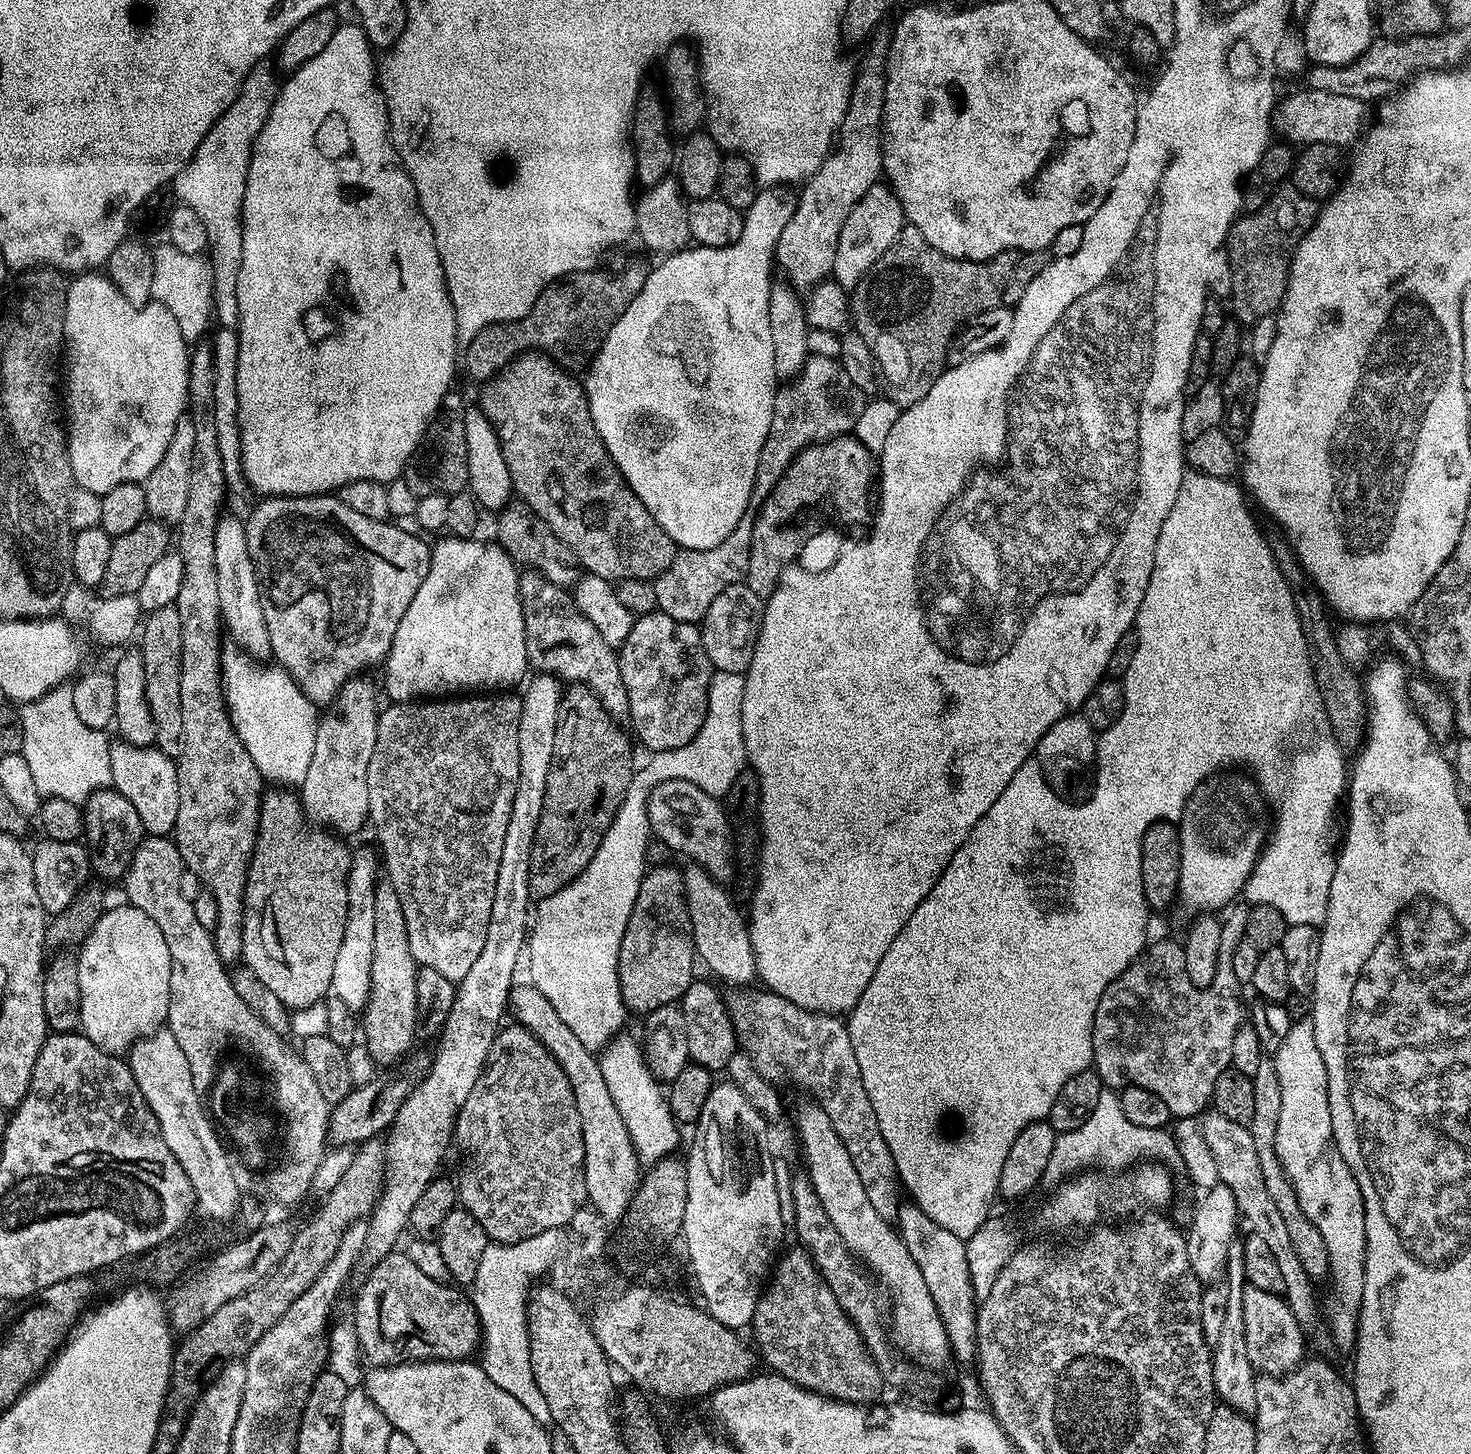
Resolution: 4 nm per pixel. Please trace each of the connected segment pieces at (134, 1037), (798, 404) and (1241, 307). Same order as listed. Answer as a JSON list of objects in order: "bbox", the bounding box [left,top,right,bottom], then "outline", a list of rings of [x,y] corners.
[{"bbox":[78,903,170,1054],"outline":[[[121,903],[121,908],[109,907],[98,918],[94,930],[78,948],[78,986],[80,987],[79,1031],[94,1046],[113,1054],[127,1053],[128,1049],[153,1032],[165,1027],[170,1002],[170,950],[158,922],[131,904]]]},{"bbox":[752,355,865,504],"outline":[[[809,355],[804,369],[791,383],[777,391],[770,434],[766,438],[766,446],[762,446],[762,458],[758,458],[752,504],[763,504],[782,478],[783,472],[804,448],[832,440],[835,436],[849,435],[858,422],[865,403],[865,393],[850,380],[839,359]]]},{"bbox":[1226,190,1317,326],"outline":[[[1295,190],[1289,193],[1289,196],[1277,194],[1268,203],[1262,205],[1258,211],[1241,215],[1233,222],[1232,229],[1228,231],[1226,251],[1234,274],[1234,286],[1230,297],[1233,312],[1231,315],[1241,325],[1251,326],[1254,322],[1258,322],[1258,318],[1272,316],[1279,309],[1284,297],[1284,287],[1288,285],[1288,261],[1291,260],[1292,252],[1296,249],[1298,241],[1308,233],[1312,223],[1316,220],[1317,201]]]}]

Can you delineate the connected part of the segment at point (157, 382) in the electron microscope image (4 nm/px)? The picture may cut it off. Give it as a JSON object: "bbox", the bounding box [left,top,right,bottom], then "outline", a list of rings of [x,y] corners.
{"bbox":[64,270,190,496],"outline":[[[89,270],[77,275],[68,285],[64,344],[66,364],[68,360],[66,435],[75,487],[104,496],[114,486],[143,482],[154,466],[162,462],[162,454],[166,454],[166,446],[174,438],[174,426],[178,426],[188,408],[190,344],[182,338],[174,314],[155,302],[143,304],[141,308],[134,306],[107,275]]]}

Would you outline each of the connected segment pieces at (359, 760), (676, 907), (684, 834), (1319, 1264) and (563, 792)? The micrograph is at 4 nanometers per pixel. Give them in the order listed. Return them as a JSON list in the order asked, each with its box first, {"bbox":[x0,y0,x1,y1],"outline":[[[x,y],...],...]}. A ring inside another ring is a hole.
[{"bbox":[298,674,380,838],"outline":[[[364,674],[353,676],[344,683],[334,701],[336,712],[319,717],[314,758],[310,758],[310,770],[306,770],[306,778],[298,785],[300,805],[308,819],[344,838],[369,823],[366,770],[370,770],[374,742],[378,742],[380,717],[376,708],[376,688],[366,677]]]},{"bbox":[618,864,698,1014],"outline":[[[660,864],[657,868],[649,867],[638,886],[638,898],[634,898],[634,910],[630,910],[626,934],[622,934],[622,946],[618,950],[618,980],[625,1009],[629,1013],[647,1014],[667,1004],[675,1005],[692,984],[692,967],[697,967],[697,964],[698,957],[690,926],[690,910],[686,906],[684,893],[683,871],[679,867],[671,868],[668,864]]]},{"bbox":[648,780,734,882],"outline":[[[667,780],[657,784],[648,799],[648,821],[655,839],[660,839],[670,851],[681,852],[689,856],[689,861],[702,865],[717,882],[728,882],[726,880],[732,876],[732,862],[734,864],[734,828],[728,825],[727,815],[725,805],[717,797],[698,790],[694,782],[685,780]]]},{"bbox":[1250,1058,1327,1278],"outline":[[[1265,1058],[1258,1066],[1258,1074],[1252,1077],[1252,1085],[1254,1086],[1254,1118],[1250,1131],[1254,1138],[1254,1151],[1258,1153],[1258,1162],[1262,1166],[1262,1178],[1266,1178],[1266,1190],[1270,1190],[1270,1198],[1274,1198],[1278,1211],[1286,1221],[1286,1230],[1290,1233],[1294,1250],[1298,1250],[1298,1258],[1302,1261],[1306,1274],[1310,1274],[1313,1278],[1327,1277],[1326,1242],[1322,1234],[1318,1234],[1318,1226],[1314,1226],[1314,1222],[1310,1222],[1310,1218],[1306,1218],[1306,1214],[1302,1212],[1300,1199],[1296,1196],[1294,1186],[1288,1181],[1288,1175],[1284,1173],[1284,1167],[1276,1153],[1278,1113],[1282,1110],[1282,1086],[1278,1086],[1276,1066],[1271,1059]]]},{"bbox":[530,686,634,901],"outline":[[[572,686],[560,697],[560,713],[554,734],[554,754],[550,762],[550,774],[546,774],[546,796],[542,802],[542,816],[538,818],[538,830],[534,834],[534,850],[530,854],[530,894],[537,901],[550,894],[558,894],[594,858],[594,850],[602,842],[622,798],[632,781],[634,763],[632,748],[616,733],[613,717],[600,704],[589,688]]]}]

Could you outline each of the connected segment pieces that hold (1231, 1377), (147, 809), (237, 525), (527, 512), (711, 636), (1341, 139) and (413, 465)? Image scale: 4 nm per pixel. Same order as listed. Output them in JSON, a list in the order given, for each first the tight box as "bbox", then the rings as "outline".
[{"bbox":[1212,1242,1258,1416],"outline":[[[1233,1242],[1228,1251],[1226,1279],[1230,1290],[1230,1306],[1226,1310],[1222,1335],[1212,1348],[1212,1369],[1217,1397],[1242,1414],[1252,1416],[1256,1411],[1256,1378],[1258,1370],[1250,1362],[1250,1350],[1246,1346],[1246,1322],[1242,1318],[1242,1298],[1246,1287],[1244,1274],[1244,1245]]]},{"bbox":[109,740,178,835],"outline":[[[116,740],[109,745],[109,748],[113,789],[135,807],[147,835],[169,835],[178,816],[176,760],[155,746],[140,748]]]},{"bbox":[214,515,272,662],"outline":[[[221,515],[214,530],[214,566],[218,570],[218,606],[223,627],[232,635],[231,643],[257,662],[272,656],[270,630],[266,630],[266,614],[262,610],[260,587],[256,581],[254,562],[246,546],[244,520],[241,517]]]},{"bbox":[496,502,582,586],"outline":[[[523,502],[509,503],[507,508],[501,508],[496,520],[496,536],[500,547],[506,550],[506,554],[521,569],[541,572],[547,580],[552,584],[561,586],[575,585],[576,581],[582,575],[580,559],[574,554],[574,550],[570,550],[570,546],[566,546],[566,542],[562,542],[550,530],[550,526],[546,526],[546,522],[542,522],[542,518],[538,518]]]},{"bbox":[700,581,763,675],"outline":[[[745,581],[726,586],[726,589],[710,602],[709,609],[700,621],[700,637],[706,656],[715,671],[740,675],[747,672],[760,629],[763,605],[763,597],[750,590]]]},{"bbox":[1270,87,1365,146],"outline":[[[1301,87],[1301,92],[1292,92],[1277,103],[1270,121],[1273,129],[1280,132],[1285,141],[1296,146],[1305,144],[1335,144],[1337,146],[1355,145],[1365,131],[1365,101],[1346,98],[1346,94],[1326,94],[1326,90]]]},{"bbox":[402,390,468,498],"outline":[[[450,390],[442,398],[436,417],[428,424],[426,434],[420,439],[416,453],[410,457],[403,470],[402,478],[417,498],[428,494],[442,494],[450,497],[455,492],[465,491],[468,487],[466,470],[466,401]]]}]

